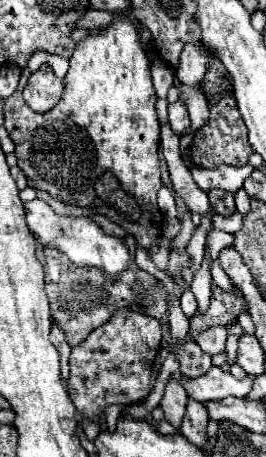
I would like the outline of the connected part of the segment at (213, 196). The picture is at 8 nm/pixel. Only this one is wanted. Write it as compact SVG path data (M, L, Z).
M211 190L207 192L209 200L211 200L211 206L217 214L221 216L231 216L235 212L235 200L233 200L233 194L225 194L223 190Z

